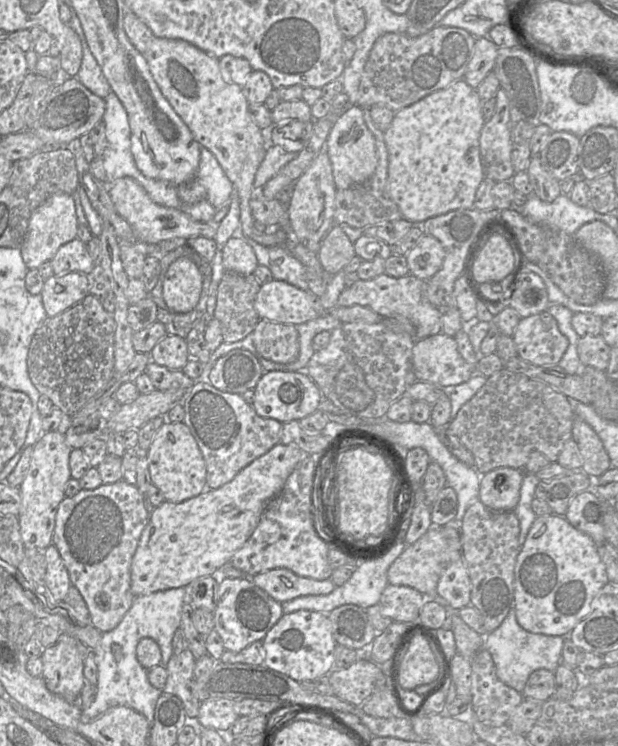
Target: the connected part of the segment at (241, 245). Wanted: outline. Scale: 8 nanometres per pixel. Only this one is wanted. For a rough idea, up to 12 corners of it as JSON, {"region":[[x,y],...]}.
{"region":[[231,237],[222,250],[225,271],[250,275],[259,264],[245,240]]}

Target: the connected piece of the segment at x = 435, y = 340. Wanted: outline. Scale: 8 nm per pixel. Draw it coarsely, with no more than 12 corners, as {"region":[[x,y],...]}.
{"region":[[444,333],[416,340],[412,371],[450,390],[475,368]]}

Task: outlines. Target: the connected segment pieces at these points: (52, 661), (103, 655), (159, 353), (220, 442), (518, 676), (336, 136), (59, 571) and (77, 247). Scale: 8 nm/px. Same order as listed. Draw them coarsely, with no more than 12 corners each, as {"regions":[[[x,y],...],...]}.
{"regions":[[[61,633],[43,650],[52,693],[78,701],[90,649]],[[185,587],[136,596],[93,650],[97,694],[89,723],[126,706],[153,723],[162,690],[136,648],[142,638],[173,655]],[[166,335],[149,354],[157,365],[181,370],[190,358],[185,338]],[[195,381],[184,423],[218,489],[280,443],[282,423]],[[512,606],[484,637],[496,675],[522,693],[562,662],[566,637],[522,628]],[[364,109],[334,120],[325,150],[338,190],[368,181],[378,165]],[[54,545],[44,551],[45,585],[56,601],[72,586],[68,570]],[[77,238],[62,245],[50,260],[54,275],[89,275],[97,264]]]}

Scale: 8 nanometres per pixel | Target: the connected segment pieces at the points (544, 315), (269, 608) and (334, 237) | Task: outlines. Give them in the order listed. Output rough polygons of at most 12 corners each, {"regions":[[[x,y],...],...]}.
{"regions":[[[548,311],[521,318],[518,357],[557,365],[569,345]],[[251,579],[219,585],[214,629],[225,650],[263,640],[281,603]],[[340,225],[321,242],[318,259],[335,275],[356,256]]]}

